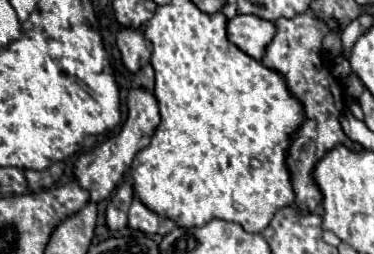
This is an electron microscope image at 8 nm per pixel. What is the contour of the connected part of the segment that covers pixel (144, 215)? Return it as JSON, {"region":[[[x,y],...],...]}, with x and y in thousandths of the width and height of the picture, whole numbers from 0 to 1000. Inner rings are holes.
{"region":[[[361,776],[356,799],[350,799],[350,823],[345,823],[345,894],[404,917],[404,925],[409,917],[447,925],[447,917],[463,909],[468,878],[452,870],[452,862],[436,862],[430,846],[404,831],[393,807],[382,807],[372,776]]]}

